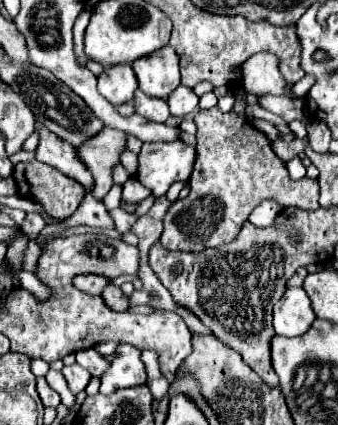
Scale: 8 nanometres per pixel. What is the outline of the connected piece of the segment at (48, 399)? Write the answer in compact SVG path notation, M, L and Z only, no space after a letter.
M39 377L37 379L37 391L39 391L39 397L43 401L43 405L51 405L51 407L57 407L61 403L61 397L57 391L53 391L49 387L49 383L45 381L45 377Z

